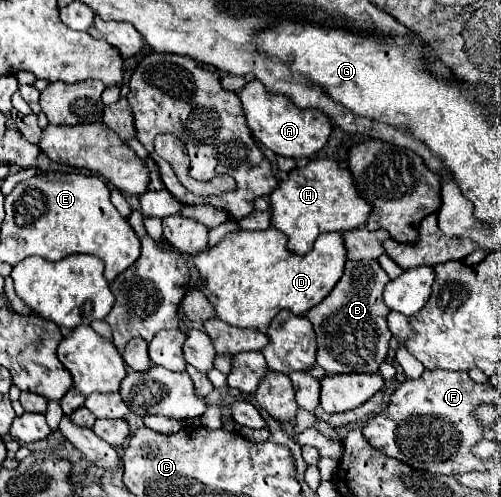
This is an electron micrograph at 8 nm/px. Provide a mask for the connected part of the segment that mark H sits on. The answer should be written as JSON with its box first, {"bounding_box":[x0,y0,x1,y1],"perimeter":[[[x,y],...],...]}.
{"bounding_box":[269,158,371,254],"perimeter":[[[329,158],[311,160],[305,166],[293,168],[287,180],[279,182],[271,192],[269,204],[271,224],[289,238],[287,248],[295,254],[307,254],[323,232],[345,232],[365,226],[367,214],[371,212],[371,206],[357,194],[349,168],[341,168]]]}

